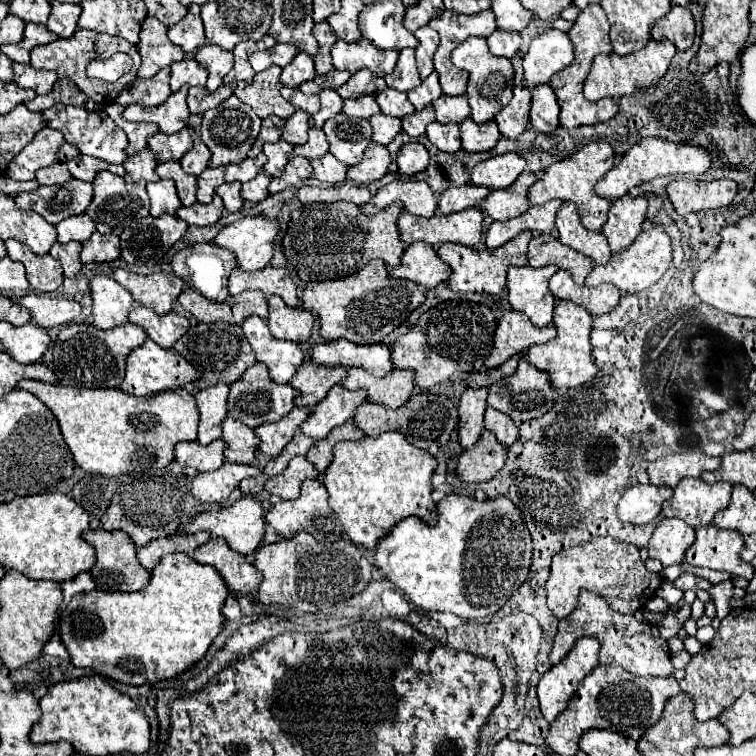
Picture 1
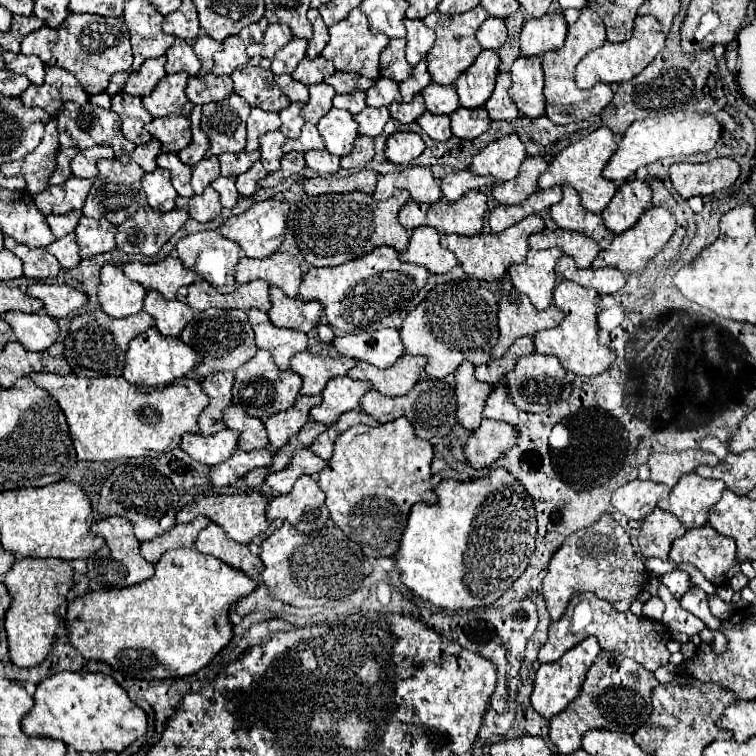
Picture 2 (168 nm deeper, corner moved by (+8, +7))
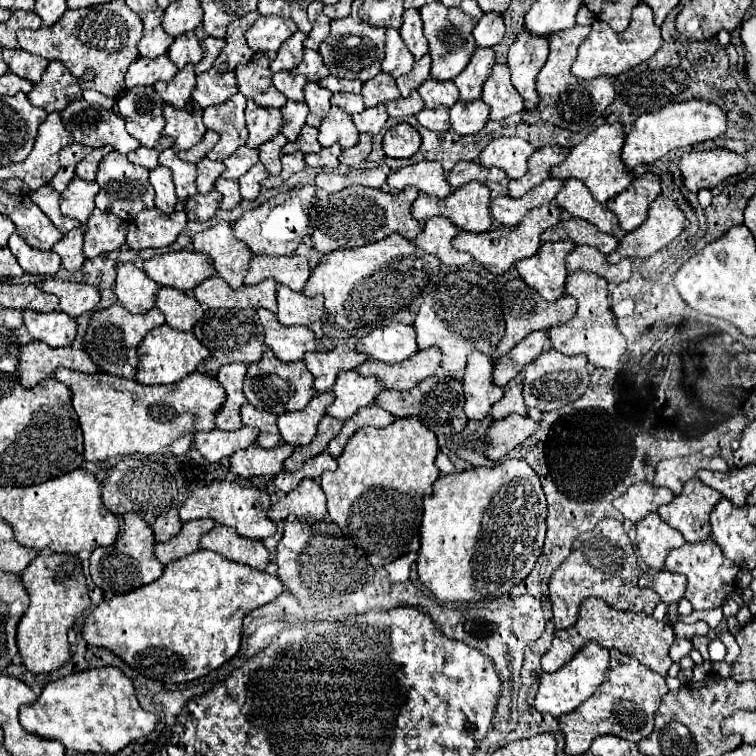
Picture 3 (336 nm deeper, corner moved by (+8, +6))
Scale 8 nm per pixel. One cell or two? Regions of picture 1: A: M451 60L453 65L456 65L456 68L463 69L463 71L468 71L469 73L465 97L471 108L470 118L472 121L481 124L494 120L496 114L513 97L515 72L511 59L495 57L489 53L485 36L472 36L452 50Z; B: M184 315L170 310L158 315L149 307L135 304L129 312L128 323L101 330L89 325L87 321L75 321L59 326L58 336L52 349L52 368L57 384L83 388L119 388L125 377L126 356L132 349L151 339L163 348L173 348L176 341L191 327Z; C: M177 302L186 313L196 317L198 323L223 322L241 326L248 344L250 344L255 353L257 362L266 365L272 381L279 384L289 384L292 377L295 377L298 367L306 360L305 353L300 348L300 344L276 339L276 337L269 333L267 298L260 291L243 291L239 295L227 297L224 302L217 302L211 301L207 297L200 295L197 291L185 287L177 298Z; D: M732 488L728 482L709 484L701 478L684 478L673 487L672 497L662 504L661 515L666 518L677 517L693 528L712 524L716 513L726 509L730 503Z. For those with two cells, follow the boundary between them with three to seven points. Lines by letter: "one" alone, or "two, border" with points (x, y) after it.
A: one
B: two, border (128, 322), (137, 324), (144, 331), (147, 338)
C: two, border (266, 320), (260, 316), (252, 315), (248, 316), (241, 325)
D: one

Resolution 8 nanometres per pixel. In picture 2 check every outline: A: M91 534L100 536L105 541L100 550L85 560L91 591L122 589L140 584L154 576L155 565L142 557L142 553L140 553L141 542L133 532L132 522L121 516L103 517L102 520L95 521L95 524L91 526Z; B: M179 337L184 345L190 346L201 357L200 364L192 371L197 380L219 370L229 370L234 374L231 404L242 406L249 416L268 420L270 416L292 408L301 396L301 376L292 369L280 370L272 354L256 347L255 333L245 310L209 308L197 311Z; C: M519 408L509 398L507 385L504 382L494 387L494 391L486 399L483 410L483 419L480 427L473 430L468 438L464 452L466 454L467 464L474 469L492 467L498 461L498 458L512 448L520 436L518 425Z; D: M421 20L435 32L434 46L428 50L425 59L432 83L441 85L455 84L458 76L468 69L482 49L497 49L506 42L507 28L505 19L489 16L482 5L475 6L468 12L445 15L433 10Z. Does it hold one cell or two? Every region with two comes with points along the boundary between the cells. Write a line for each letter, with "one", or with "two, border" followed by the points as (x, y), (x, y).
A: one
B: two, border (258, 348), (249, 360), (233, 373)
C: two, border (483, 418), (500, 419), (516, 427)
D: two, border (489, 17), (477, 28), (474, 35), (477, 42), (483, 48)

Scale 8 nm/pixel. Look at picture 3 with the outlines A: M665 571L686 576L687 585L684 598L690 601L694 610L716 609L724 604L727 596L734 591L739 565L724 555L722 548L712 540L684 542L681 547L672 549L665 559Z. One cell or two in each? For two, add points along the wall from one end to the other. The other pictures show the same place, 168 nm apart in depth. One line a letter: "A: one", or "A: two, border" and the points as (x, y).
A: one

